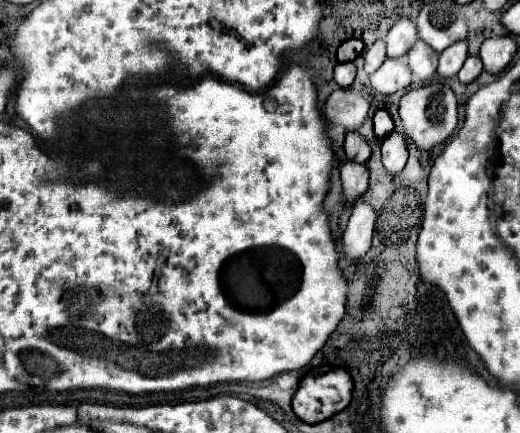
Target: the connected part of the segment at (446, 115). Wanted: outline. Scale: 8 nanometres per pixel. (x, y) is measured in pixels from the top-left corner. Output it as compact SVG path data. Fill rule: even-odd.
M433 80L419 88L411 88L399 102L399 116L405 126L405 136L411 138L423 150L431 150L435 144L445 142L457 126L457 98L445 80Z

